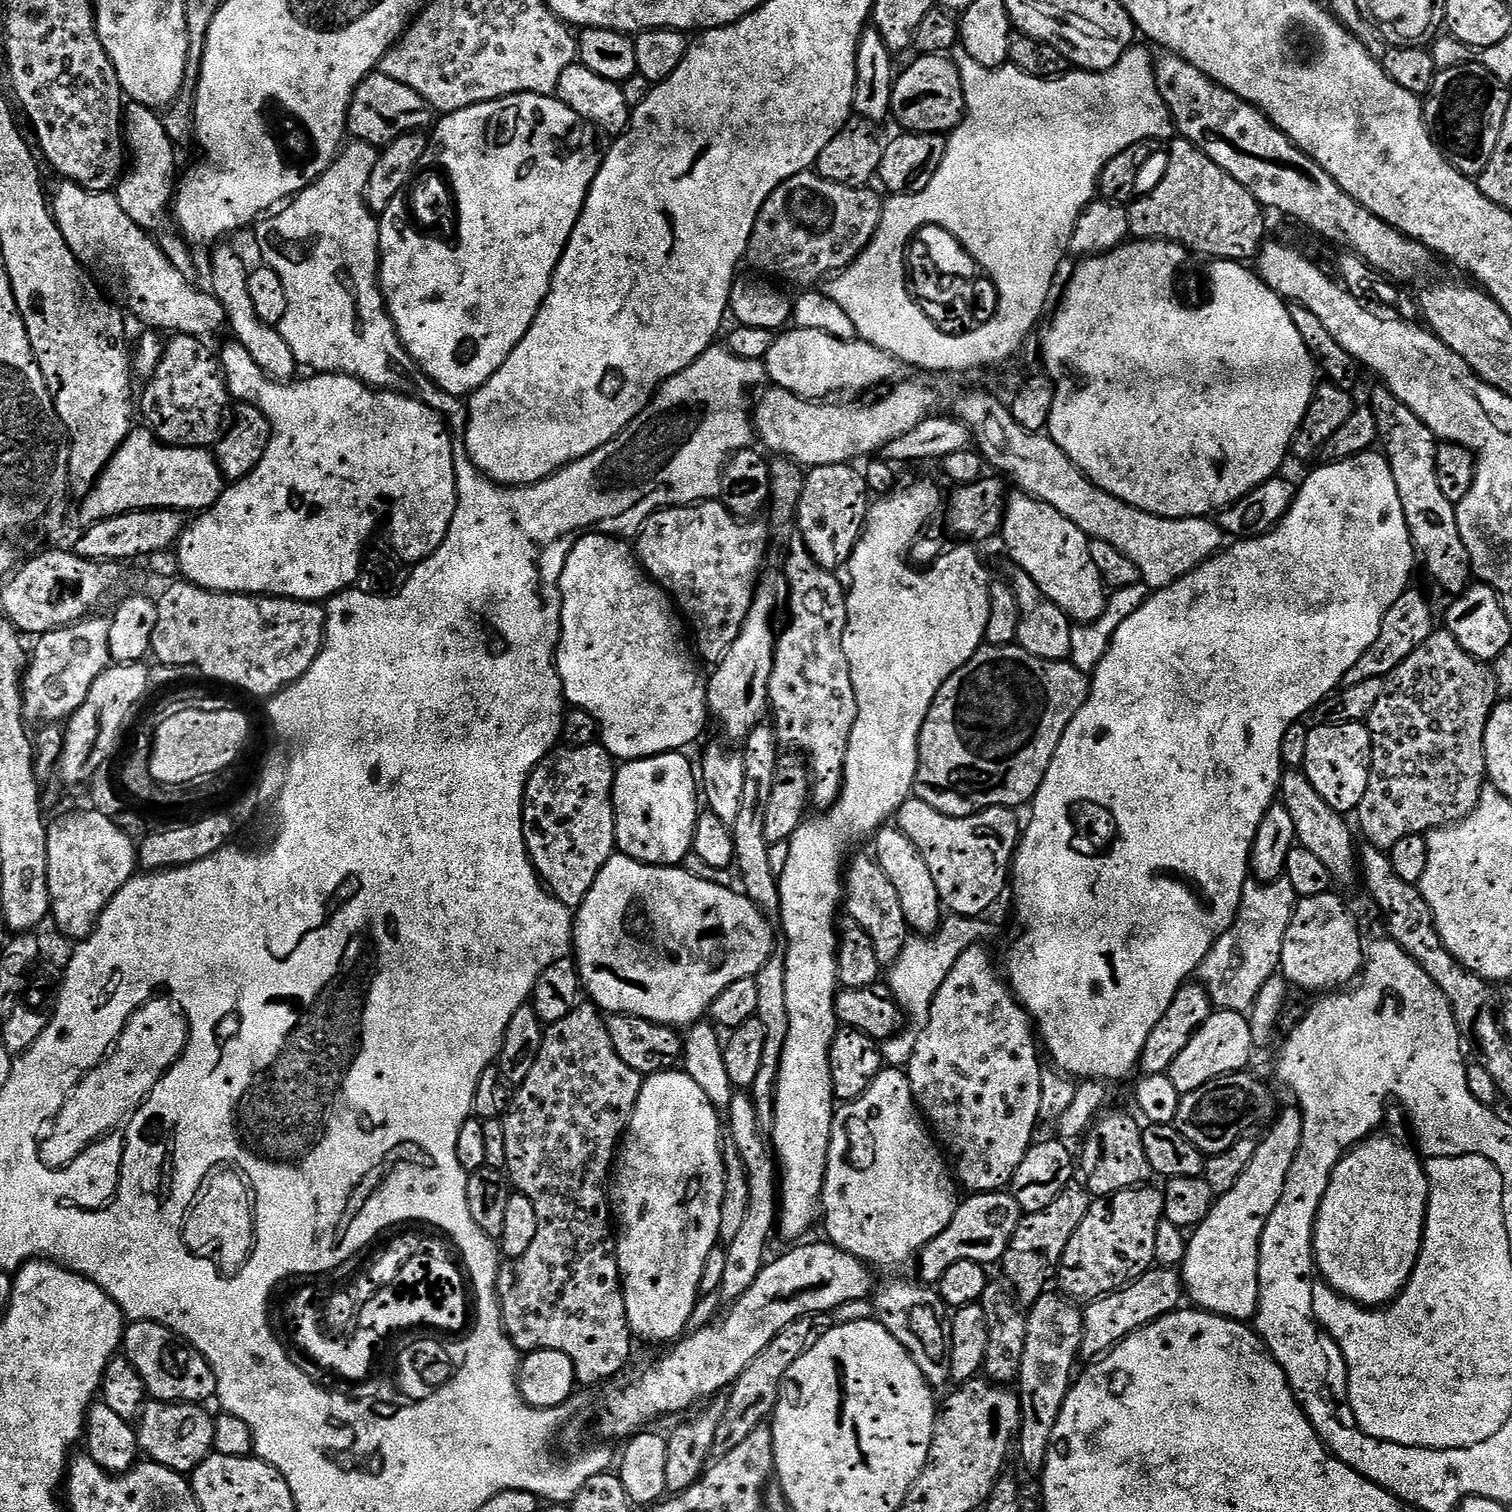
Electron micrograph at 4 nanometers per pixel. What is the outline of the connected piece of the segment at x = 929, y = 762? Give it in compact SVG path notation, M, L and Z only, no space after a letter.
M1019 646L980 647L963 666L954 670L954 674L950 674L950 678L946 678L946 682L932 699L932 705L926 714L926 722L920 731L920 757L916 771L915 799L926 802L934 806L934 810L954 818L973 816L975 812L985 812L987 808L1016 810L1019 809L1019 804L1031 805L1033 798L1036 797L1036 791L1042 786L1042 778L1046 778L1046 770L1050 770L1054 750L1058 750L1058 742L1062 742L1062 734L1066 734L1066 726L1074 722L1074 714L1078 714L1078 710L1086 702L1089 687L1089 677L1079 672L1068 660L1039 660L1034 654L1030 654L1025 648Z

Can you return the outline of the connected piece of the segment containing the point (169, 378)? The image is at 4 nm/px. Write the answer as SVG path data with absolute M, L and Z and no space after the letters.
M173 335L167 341L166 351L156 372L147 377L144 397L139 397L138 408L144 411L143 423L156 433L158 439L166 444L175 444L178 448L211 449L220 441L222 429L226 424L226 413L230 408L228 383L224 377L224 367L215 351L207 348L205 341L198 336Z

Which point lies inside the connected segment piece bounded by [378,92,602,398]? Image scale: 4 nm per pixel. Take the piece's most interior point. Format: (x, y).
(523, 164)

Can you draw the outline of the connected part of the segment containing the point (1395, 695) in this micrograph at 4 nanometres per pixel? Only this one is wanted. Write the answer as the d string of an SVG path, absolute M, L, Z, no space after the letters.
M1434 630L1430 638L1422 642L1396 669L1384 680L1382 698L1378 698L1378 706L1374 706L1372 713L1366 721L1368 733L1372 735L1372 769L1370 782L1366 786L1366 794L1362 794L1362 802L1358 809L1360 828L1364 831L1364 840L1376 848L1385 850L1393 848L1402 838L1427 834L1434 828L1443 828L1455 821L1464 820L1482 802L1480 796L1486 789L1486 758L1484 757L1484 739L1486 738L1486 722L1494 710L1498 699L1498 689L1493 669L1483 660L1476 660L1447 632L1447 630Z

